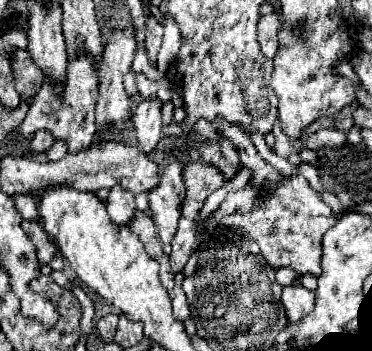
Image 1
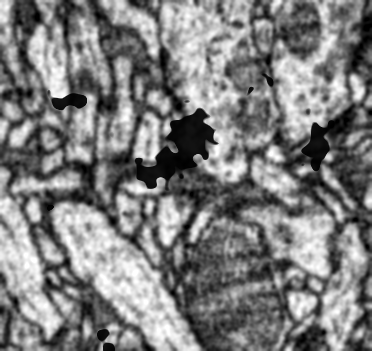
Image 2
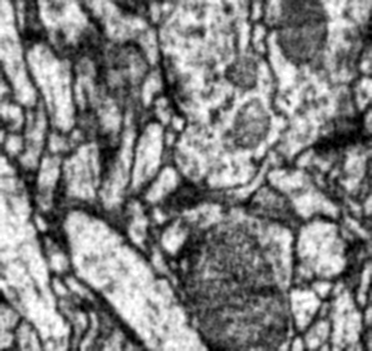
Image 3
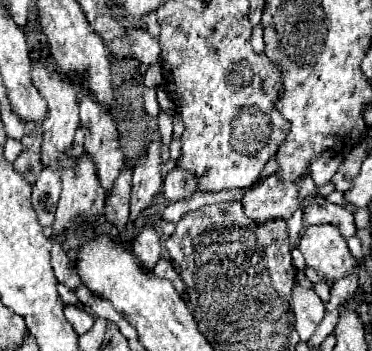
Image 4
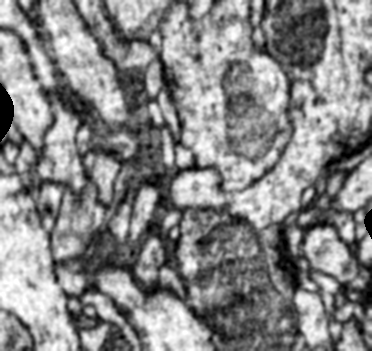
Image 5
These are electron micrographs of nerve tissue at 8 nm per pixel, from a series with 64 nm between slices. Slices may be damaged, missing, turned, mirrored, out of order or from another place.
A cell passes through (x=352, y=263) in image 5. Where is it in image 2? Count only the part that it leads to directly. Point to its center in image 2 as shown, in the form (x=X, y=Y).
(x=307, y=240)

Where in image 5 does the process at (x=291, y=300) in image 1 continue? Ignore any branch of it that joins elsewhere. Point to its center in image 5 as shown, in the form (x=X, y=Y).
(x=314, y=324)

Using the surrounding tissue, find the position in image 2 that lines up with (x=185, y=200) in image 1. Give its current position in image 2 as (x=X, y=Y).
(x=185, y=200)

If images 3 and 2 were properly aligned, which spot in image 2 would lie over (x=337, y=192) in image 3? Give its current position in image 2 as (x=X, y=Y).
(x=337, y=192)

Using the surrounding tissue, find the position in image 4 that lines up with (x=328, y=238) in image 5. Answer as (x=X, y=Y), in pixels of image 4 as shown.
(x=328, y=238)

